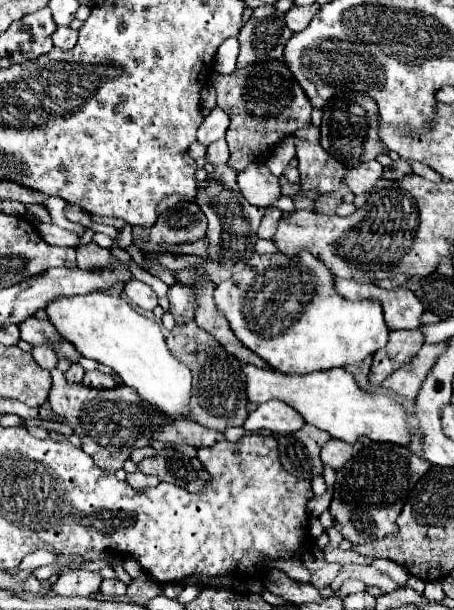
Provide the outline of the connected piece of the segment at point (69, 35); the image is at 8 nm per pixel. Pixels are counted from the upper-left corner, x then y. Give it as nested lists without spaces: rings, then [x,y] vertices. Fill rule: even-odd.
[[[59,27],[53,33],[53,45],[59,49],[73,49],[77,43],[77,31],[73,31],[71,27]]]

